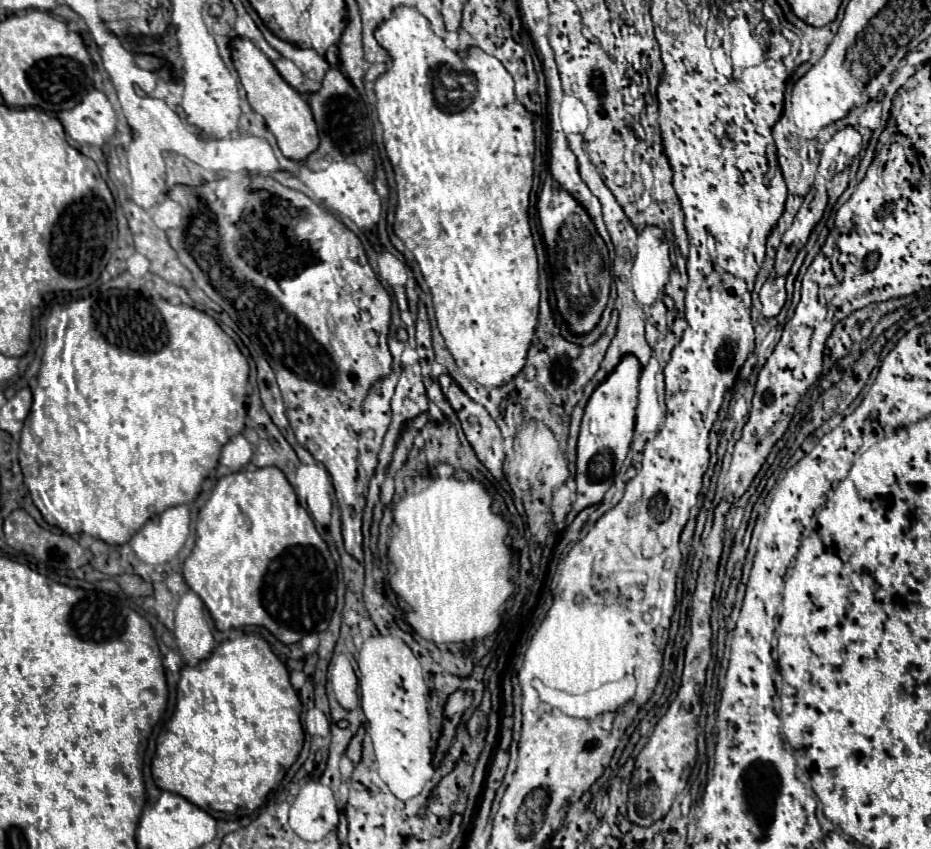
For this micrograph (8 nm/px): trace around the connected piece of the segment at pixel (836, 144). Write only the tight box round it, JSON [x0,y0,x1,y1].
[818,126,862,178]

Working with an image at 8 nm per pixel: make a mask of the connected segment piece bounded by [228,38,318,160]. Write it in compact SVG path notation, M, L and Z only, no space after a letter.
M234 38L228 44L234 68L240 76L240 82L246 90L248 102L264 120L270 132L278 140L278 148L286 158L306 158L312 150L316 150L318 134L316 134L316 122L312 122L312 112L308 110L308 104L302 100L302 96L278 74L274 64L246 38Z

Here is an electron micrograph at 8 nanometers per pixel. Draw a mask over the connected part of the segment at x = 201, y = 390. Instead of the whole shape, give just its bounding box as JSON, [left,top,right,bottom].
[18,290,248,544]

